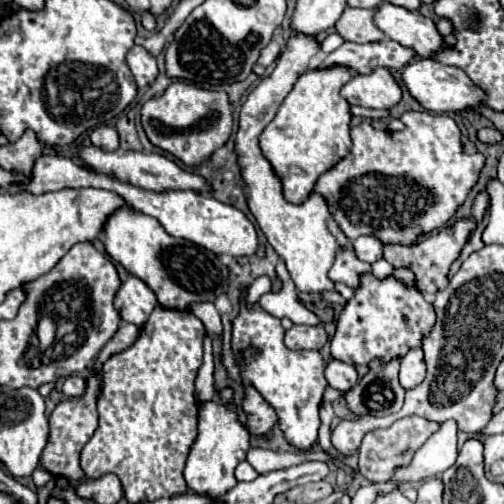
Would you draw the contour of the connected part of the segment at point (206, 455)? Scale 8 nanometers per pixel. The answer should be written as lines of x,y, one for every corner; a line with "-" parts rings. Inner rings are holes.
230,388
218,392
216,400
204,402
200,408
200,416
198,416
198,438
192,446
190,458
184,468
184,478
186,478
188,486
196,494
210,496
210,498
220,498
228,490
232,490
236,486
234,470
242,460
246,460
246,454
250,450
248,440
250,440
248,430
240,424
236,406
232,404

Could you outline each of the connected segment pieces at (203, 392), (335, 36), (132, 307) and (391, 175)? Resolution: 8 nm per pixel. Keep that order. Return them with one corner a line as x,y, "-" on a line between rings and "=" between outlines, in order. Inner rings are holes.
205,334
203,341
204,362
202,362
198,378
196,378
196,394
198,394
198,398
214,398
214,394
216,394
214,386
212,386
212,372
214,372
212,341
213,338
=
333,33
321,43
321,50
329,54
338,49
343,43
344,39
338,33
=
128,276
128,280
122,282
122,286
114,298
114,306
120,312
120,316
126,322
136,324
138,328
148,320
148,316
156,304
158,304
158,300
156,300
154,292
136,276
=
404,112
400,116
404,130
384,132
372,128
368,122
362,122
350,130
352,150
342,158
334,168
322,174
314,186
314,192
320,194
336,224
354,240
362,234
378,238
382,244
414,244
420,234
444,228
456,210
466,202
468,192
476,186
480,170
484,168
484,154
468,156
462,150
462,132
450,116
428,114
428,112

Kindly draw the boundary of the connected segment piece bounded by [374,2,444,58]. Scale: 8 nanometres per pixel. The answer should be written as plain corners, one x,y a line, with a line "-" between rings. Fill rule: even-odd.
382,2
376,8
374,24
402,46
414,48
420,56
432,58
432,54
444,48
444,38
438,34
434,22
422,16
418,10
406,10
390,2

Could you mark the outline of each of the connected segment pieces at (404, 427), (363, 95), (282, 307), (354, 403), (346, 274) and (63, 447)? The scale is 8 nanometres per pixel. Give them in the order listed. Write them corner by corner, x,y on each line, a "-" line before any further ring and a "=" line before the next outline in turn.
408,416
398,422
394,422
386,430
372,430
370,434
364,436
360,454
358,454
358,472
370,480
370,482
386,482
394,474
396,466
404,466
410,462
412,454
438,430
438,424
426,422
424,418
418,416
=
376,68
370,74
358,74
350,78
340,90
348,104
386,110
400,102
402,90
386,68
=
278,262
276,264
276,274
278,278
282,280
282,290
280,292
268,292
264,294
258,304
274,314
276,318
290,318
294,324
310,324
310,326
318,326
320,324
320,318
310,312
300,300
298,300
298,292
296,292
296,286
286,270
286,264
284,262
=
400,358
388,362
372,360
364,378
346,392
348,408
354,414
374,414
388,416
402,408
404,388
398,380
=
352,246
346,248
346,250
340,250
336,260
334,260
334,266
330,268
330,278
334,282
342,282
350,288
358,288
360,284
360,276
362,274
370,274
370,264
364,264
360,262
356,256
354,256
354,250
=
90,372
90,386
86,388
84,396
64,400
54,408
50,414
50,436
48,444
42,452
42,466
52,474
52,476
62,476
70,482
78,482
84,478
84,472
80,468
80,450
82,446
90,440
98,426
98,410
96,410
96,394
98,394
98,380

